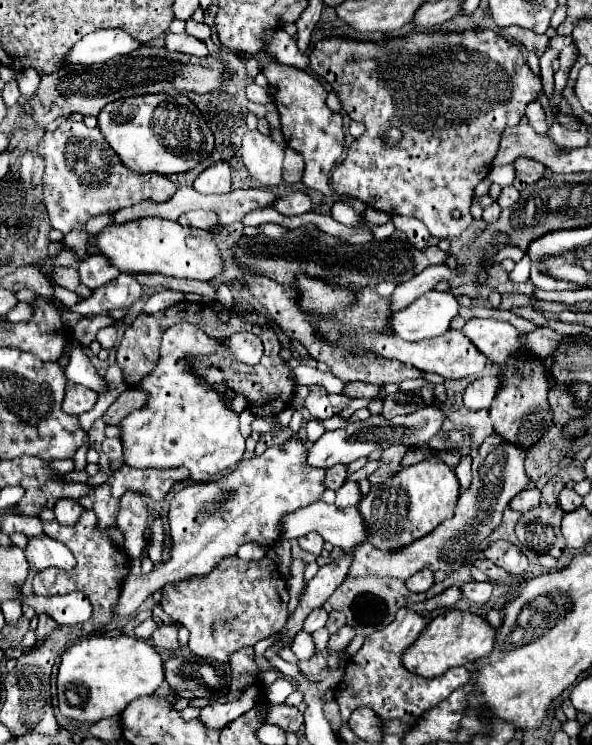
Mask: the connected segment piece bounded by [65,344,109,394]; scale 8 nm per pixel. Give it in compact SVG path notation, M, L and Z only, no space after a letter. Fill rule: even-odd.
M81 344L73 348L73 358L69 358L69 364L67 364L67 378L75 384L83 384L91 390L95 390L97 394L105 394L109 388L107 388L107 382L103 376L99 376L99 372L95 370L95 366L89 362L87 354L85 354L85 347Z

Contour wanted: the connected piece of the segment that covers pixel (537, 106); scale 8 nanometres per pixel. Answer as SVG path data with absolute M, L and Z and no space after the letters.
M539 100L531 102L525 110L525 116L529 120L529 124L539 132L539 134L547 134L549 132L549 122L547 122L547 114L545 114L545 108Z

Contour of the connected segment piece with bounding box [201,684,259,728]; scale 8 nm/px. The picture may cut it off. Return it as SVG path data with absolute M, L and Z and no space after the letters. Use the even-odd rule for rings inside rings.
M249 684L245 688L245 692L241 694L241 698L229 700L229 702L213 702L213 704L205 706L201 710L201 720L209 728L223 728L223 726L227 726L227 722L233 722L235 718L239 718L241 714L251 710L257 704L257 694L259 694L257 684Z

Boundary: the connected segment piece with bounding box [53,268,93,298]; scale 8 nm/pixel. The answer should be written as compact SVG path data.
M57 268L57 270L53 272L53 280L55 280L59 286L75 292L75 294L81 296L81 298L89 298L89 296L93 294L87 286L83 286L83 282L79 280L79 272L77 272L75 268Z

